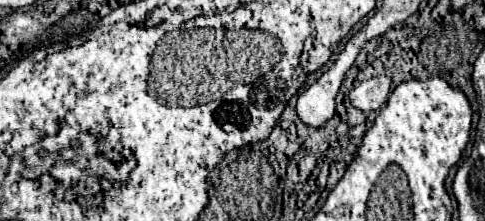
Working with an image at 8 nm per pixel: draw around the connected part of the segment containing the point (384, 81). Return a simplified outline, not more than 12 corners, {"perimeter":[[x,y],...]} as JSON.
{"perimeter":[[375,76],[349,92],[363,112],[379,110],[387,102],[391,78]]}

